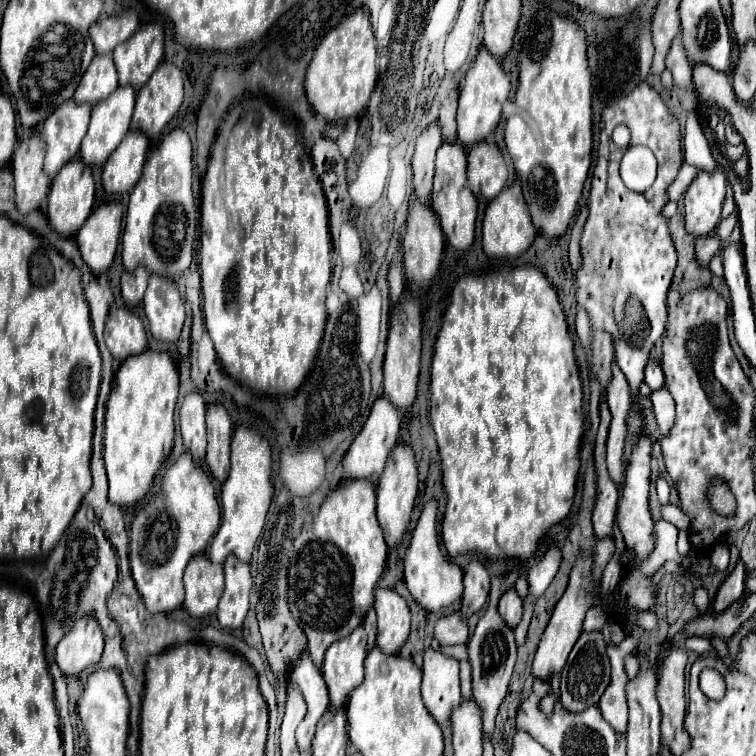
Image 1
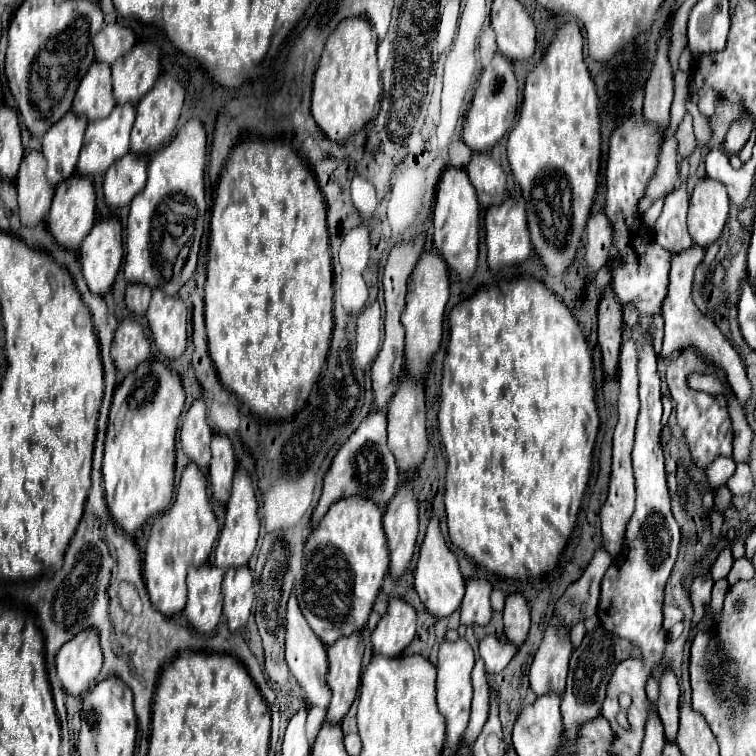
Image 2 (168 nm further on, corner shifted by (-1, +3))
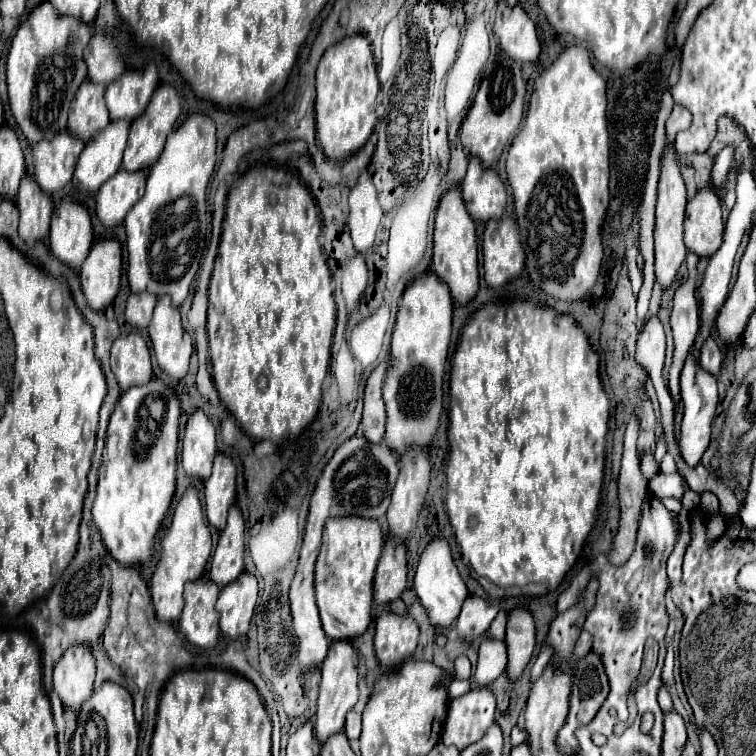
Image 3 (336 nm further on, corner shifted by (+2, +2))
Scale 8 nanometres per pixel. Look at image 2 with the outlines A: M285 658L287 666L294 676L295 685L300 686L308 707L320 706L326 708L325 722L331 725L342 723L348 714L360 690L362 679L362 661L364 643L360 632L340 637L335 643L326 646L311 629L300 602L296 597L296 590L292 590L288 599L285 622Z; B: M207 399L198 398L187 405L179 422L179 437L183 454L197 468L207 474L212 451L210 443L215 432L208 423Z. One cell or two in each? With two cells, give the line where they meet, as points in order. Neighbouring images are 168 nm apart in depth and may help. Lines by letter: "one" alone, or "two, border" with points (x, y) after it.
A: two, border (327, 646), (326, 661), (328, 671), (326, 673), (326, 684), (331, 695), (327, 708)
B: one

